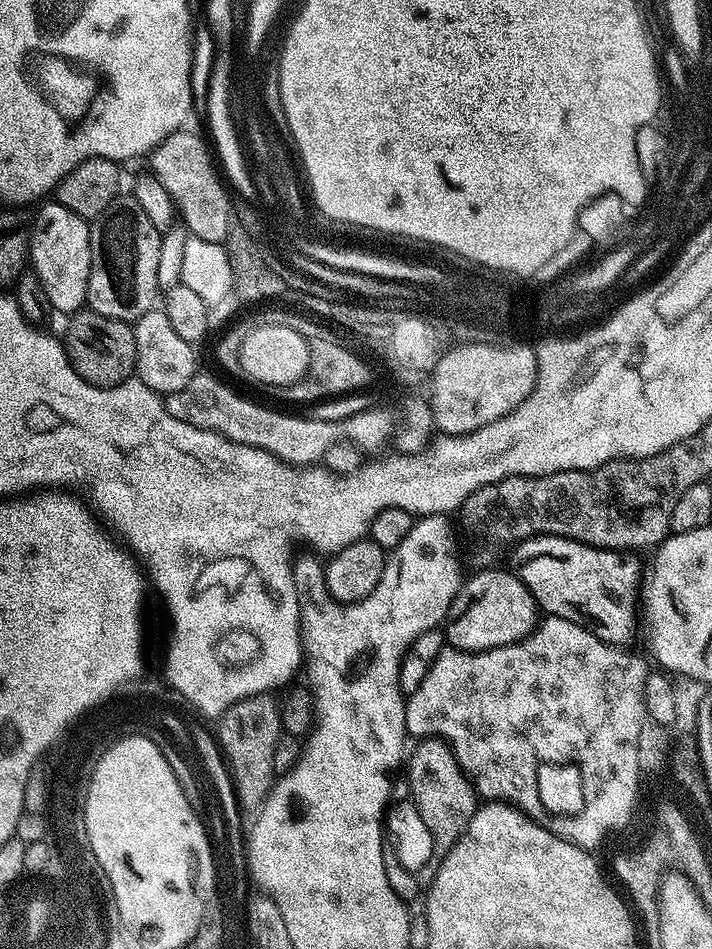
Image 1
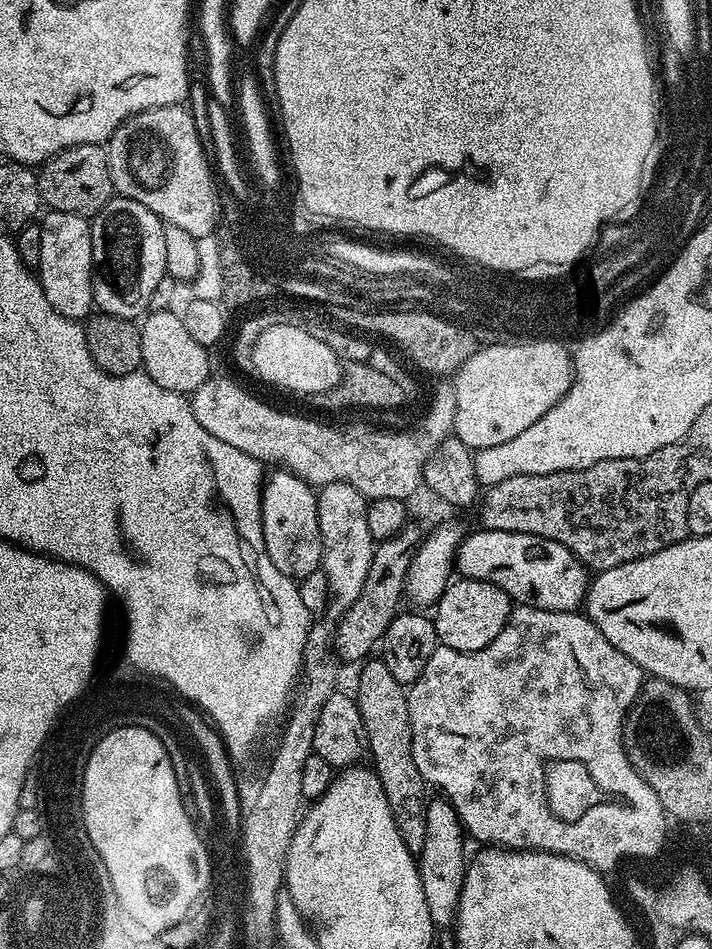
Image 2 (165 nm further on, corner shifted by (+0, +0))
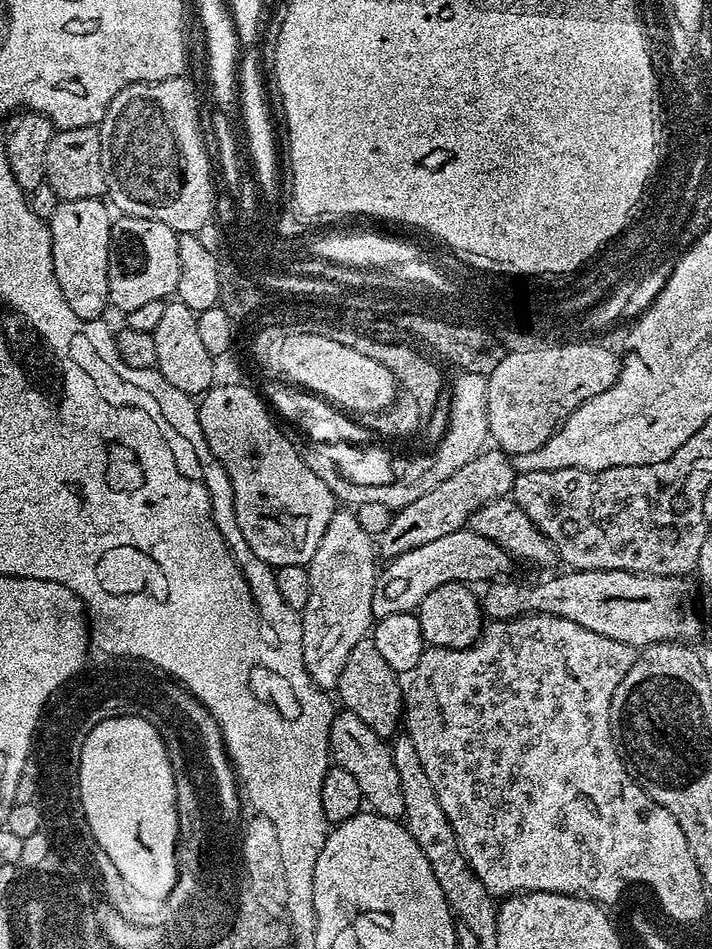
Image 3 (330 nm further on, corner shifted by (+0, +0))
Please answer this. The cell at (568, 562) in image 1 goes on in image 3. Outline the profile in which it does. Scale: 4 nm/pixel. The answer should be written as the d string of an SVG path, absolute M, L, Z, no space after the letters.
M469 530L446 534L446 538L434 538L434 542L426 542L426 546L418 546L414 550L406 550L406 554L391 557L385 563L388 565L379 569L372 598L372 615L379 618L386 614L416 612L422 598L426 598L430 590L438 590L438 586L443 584L495 581L507 573L504 571L508 568L508 562L510 556L502 546Z

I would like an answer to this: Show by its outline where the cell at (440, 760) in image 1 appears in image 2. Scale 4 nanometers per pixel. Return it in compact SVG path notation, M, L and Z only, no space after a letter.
M443 798L429 799L424 809L423 818L426 826L425 845L418 856L422 894L426 894L426 906L430 910L430 922L437 929L451 929L456 922L456 907L460 901L460 891L464 885L464 870L466 867L466 856L464 860L464 840L466 841L464 825L460 823L452 803Z

